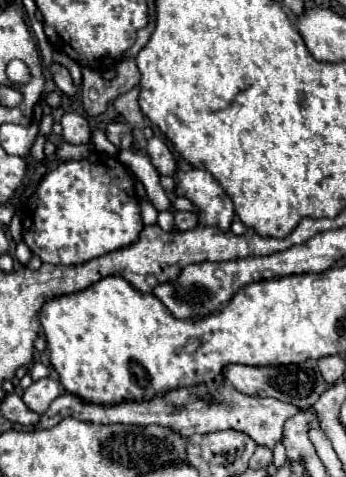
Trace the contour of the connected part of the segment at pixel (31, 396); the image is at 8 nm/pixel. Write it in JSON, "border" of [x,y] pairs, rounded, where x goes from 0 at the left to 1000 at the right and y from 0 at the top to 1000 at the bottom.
{"border":[[[113,795],[95,799],[90,811],[78,811],[66,820],[66,841],[78,845],[78,853],[113,870],[124,870],[136,862],[136,853],[147,849],[147,841],[176,828],[176,807],[159,795]]]}

